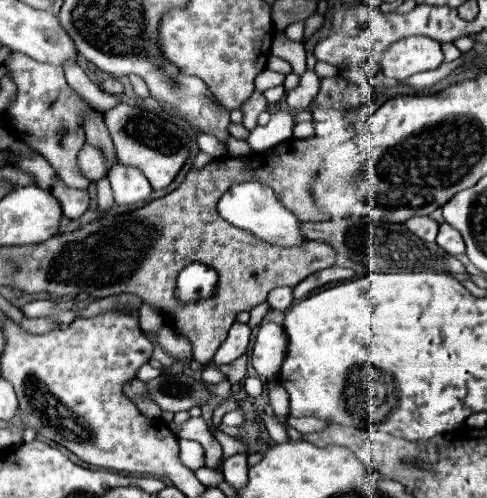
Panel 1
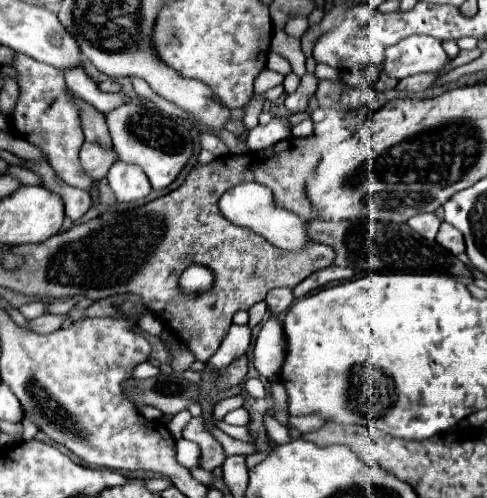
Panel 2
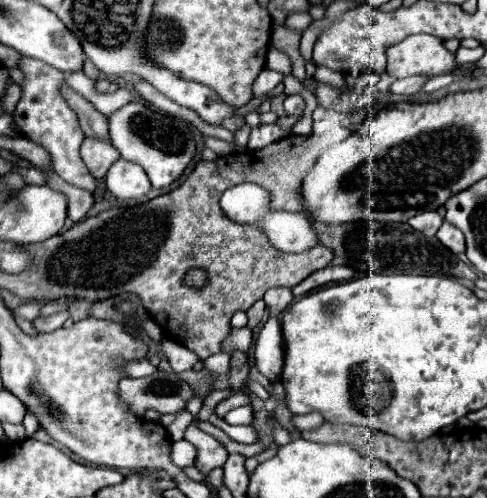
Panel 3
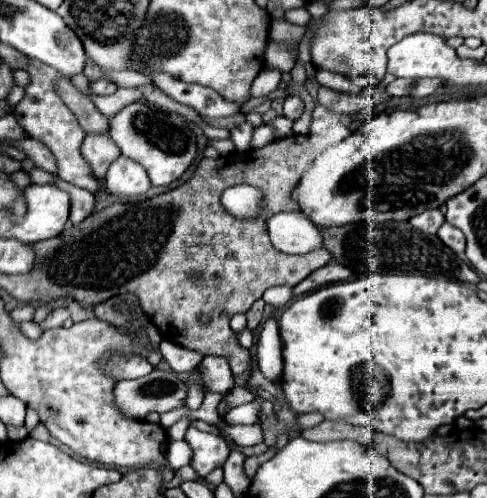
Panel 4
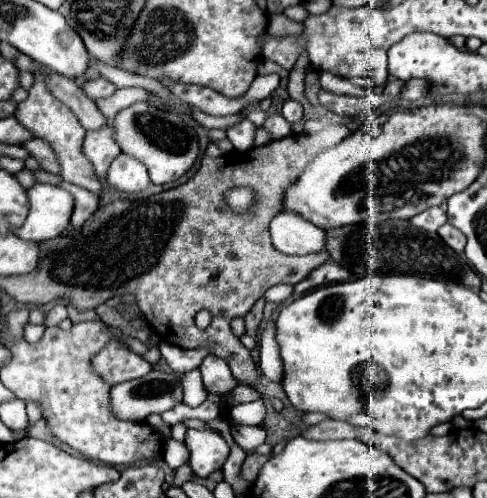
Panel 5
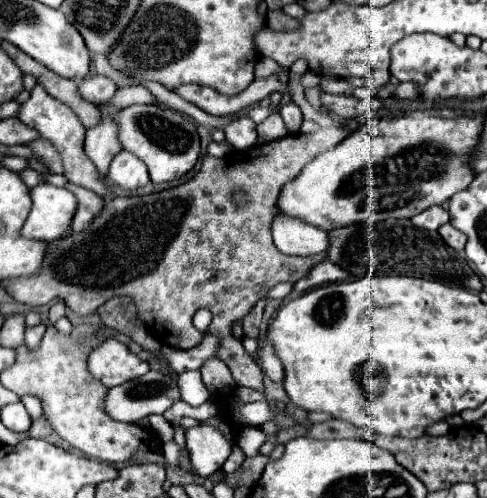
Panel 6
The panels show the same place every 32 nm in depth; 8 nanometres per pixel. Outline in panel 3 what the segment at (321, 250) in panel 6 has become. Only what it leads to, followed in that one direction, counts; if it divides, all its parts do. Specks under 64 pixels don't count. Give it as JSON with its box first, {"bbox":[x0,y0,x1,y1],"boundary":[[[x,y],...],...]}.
{"bbox":[220,184,320,254],"boundary":[[[238,184],[228,188],[222,198],[220,198],[220,206],[226,212],[226,216],[230,216],[232,220],[240,222],[240,224],[254,224],[258,228],[262,228],[262,232],[268,236],[268,240],[272,242],[274,248],[282,250],[282,252],[290,252],[290,254],[300,254],[306,252],[310,248],[314,248],[316,244],[320,244],[316,230],[312,228],[312,222],[306,214],[300,212],[284,212],[284,210],[270,210],[268,208],[268,192],[256,184]]]}

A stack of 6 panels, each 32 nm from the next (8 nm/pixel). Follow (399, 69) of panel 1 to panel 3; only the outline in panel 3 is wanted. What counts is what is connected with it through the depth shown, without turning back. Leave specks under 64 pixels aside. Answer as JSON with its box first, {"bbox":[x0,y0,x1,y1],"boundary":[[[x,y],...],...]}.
{"bbox":[386,34,462,78],"boundary":[[[412,34],[412,36],[404,38],[402,42],[394,44],[392,48],[388,48],[386,56],[388,56],[386,72],[390,76],[394,76],[394,78],[406,78],[406,76],[442,76],[442,74],[452,74],[454,70],[462,68],[456,62],[454,52],[450,52],[444,46],[444,40],[440,40],[436,36],[428,36],[428,34]]]}

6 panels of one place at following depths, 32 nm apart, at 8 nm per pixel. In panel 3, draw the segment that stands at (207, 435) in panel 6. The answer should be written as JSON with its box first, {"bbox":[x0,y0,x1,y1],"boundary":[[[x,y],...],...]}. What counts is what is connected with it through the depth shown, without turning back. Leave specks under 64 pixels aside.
{"bbox":[186,422,228,474],"boundary":[[[192,422],[186,430],[186,440],[196,448],[196,462],[194,466],[202,472],[202,474],[208,474],[212,472],[214,468],[218,466],[224,466],[226,458],[228,458],[228,450],[226,446],[216,440],[214,436],[202,432],[196,422]]]}

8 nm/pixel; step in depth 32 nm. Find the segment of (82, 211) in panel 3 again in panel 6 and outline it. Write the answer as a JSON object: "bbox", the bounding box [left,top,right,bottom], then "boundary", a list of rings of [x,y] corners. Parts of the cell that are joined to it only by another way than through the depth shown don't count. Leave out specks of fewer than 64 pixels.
{"bbox":[66,184,104,234],"boundary":[[[66,184],[66,188],[78,198],[78,210],[76,216],[72,220],[72,232],[80,234],[86,232],[88,226],[94,222],[94,218],[100,214],[100,210],[104,208],[104,200],[100,196],[96,196],[94,192],[84,190],[82,186],[74,186],[74,184]]]}

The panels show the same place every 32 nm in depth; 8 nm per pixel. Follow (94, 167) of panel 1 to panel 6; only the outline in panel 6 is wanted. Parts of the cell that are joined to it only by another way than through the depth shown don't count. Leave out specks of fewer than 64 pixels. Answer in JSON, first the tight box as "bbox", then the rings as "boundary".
{"bbox":[86,116,122,176],"boundary":[[[102,116],[102,120],[86,130],[86,154],[96,164],[102,176],[106,176],[108,166],[116,152],[122,150],[122,144],[118,140],[118,126],[112,116]]]}

